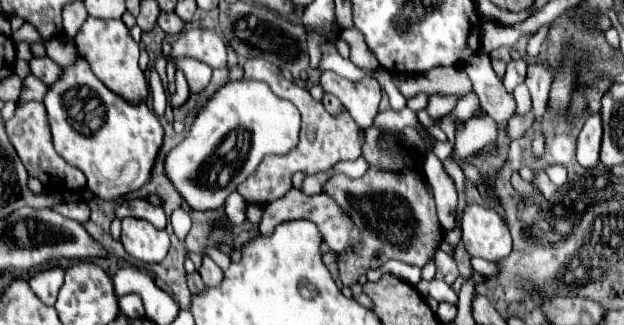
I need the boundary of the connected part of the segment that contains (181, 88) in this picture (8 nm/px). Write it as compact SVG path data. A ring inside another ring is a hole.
M181 70L175 72L175 84L177 84L177 92L171 96L171 106L181 108L189 100L189 86L187 86L185 74Z

